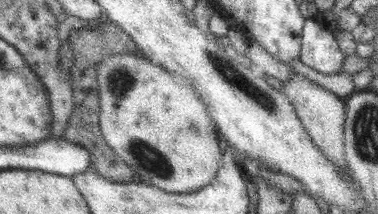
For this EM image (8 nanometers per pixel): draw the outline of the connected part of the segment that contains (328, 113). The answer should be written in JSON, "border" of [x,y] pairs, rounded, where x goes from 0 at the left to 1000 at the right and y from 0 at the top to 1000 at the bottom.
{"border":[[[780,341],[751,383],[751,439],[775,486],[788,551],[799,565],[802,593],[817,626],[820,654],[857,715],[868,752],[889,771],[889,790],[905,790],[915,808],[929,808],[915,766],[910,729],[913,659],[913,533],[915,481],[910,458],[852,411],[844,393],[815,374],[807,355]]]}

